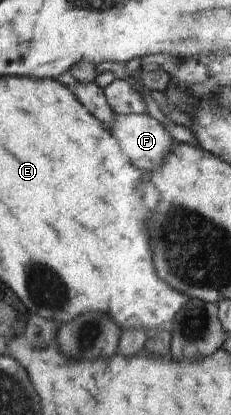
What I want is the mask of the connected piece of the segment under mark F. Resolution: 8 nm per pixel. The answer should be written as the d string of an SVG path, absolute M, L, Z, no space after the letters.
M115 114L107 127L122 152L142 171L152 172L176 143L164 124L149 114Z

